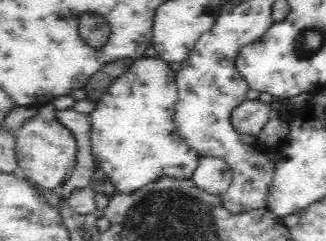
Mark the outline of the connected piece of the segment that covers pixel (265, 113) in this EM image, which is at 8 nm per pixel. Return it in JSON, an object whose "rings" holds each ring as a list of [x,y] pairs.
{"rings":[[[246,100],[240,107],[234,109],[231,115],[231,122],[238,133],[247,137],[256,137],[264,125],[270,121],[270,104],[257,100]]]}

